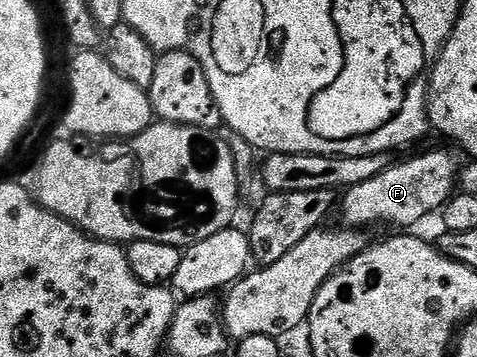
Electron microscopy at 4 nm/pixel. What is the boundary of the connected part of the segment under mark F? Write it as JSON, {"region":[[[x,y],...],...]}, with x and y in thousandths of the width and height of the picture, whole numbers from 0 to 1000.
{"region":[[[904,417],[881,440],[862,440],[855,451],[830,448],[799,490],[782,490],[782,501],[765,501],[765,513],[748,513],[748,524],[725,532],[715,552],[719,580],[717,627],[727,636],[769,636],[761,630],[870,630],[885,608],[901,597],[918,599],[929,577],[954,549],[962,518],[966,451],[960,451],[937,417]]]}

